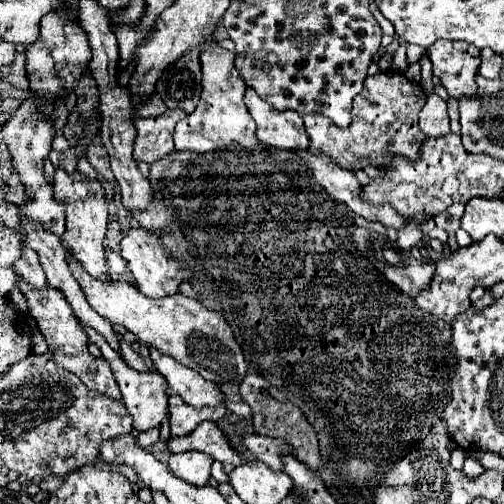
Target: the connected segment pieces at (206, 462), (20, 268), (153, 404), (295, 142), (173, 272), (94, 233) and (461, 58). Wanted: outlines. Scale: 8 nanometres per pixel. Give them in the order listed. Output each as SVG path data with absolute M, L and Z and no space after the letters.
M196 451L176 453L176 455L170 455L168 459L170 471L176 473L178 477L184 477L184 481L192 485L208 485L210 465L212 465L212 457Z
M22 247L22 257L14 263L14 273L34 287L46 285L46 277L44 277L40 263L38 263L36 251L30 249L30 247Z
M82 325L84 333L88 335L88 339L98 345L98 349L102 351L102 357L108 361L118 385L120 385L120 391L122 391L122 401L128 409L128 413L134 417L134 429L138 431L146 431L146 429L152 429L152 427L158 427L164 419L164 415L168 413L168 395L166 395L166 385L164 385L164 377L160 377L160 373L156 371L136 371L134 367L128 365L128 361L118 353L114 351L104 337L100 337L100 333L96 333L96 329L88 327L88 325Z
M252 87L246 89L244 103L246 103L252 119L256 121L256 137L262 143L272 145L272 147L280 147L280 149L308 149L308 135L304 133L304 125L302 125L298 113L294 113L294 111L276 111L272 105L268 105L268 101L262 101Z
M132 227L120 241L122 257L128 261L128 267L136 279L136 287L148 295L148 297L164 297L178 291L178 285L182 281L190 281L190 271L184 271L178 267L176 261L166 257L166 249L162 247L160 239L156 235L144 233L140 227Z
M56 167L54 171L54 197L66 203L66 231L62 235L64 247L74 253L74 257L84 265L84 269L98 279L108 279L106 271L106 259L104 259L104 247L102 239L106 235L106 205L104 205L104 191L98 179L86 179L82 173L68 175L66 169Z
M440 39L428 49L434 75L440 79L450 97L472 97L476 93L474 77L480 67L480 51L464 41Z

